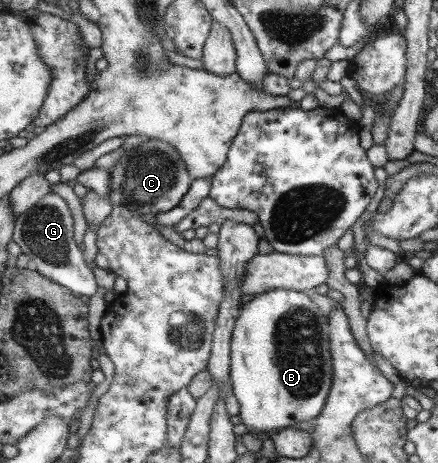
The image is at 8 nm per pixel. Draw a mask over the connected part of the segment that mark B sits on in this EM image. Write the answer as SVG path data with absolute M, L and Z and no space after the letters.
M288 288L256 294L244 304L231 336L230 379L232 393L240 402L238 415L242 423L251 428L247 433L260 439L260 433L264 431L280 431L298 421L314 422L323 413L334 381L329 321L311 297Z

